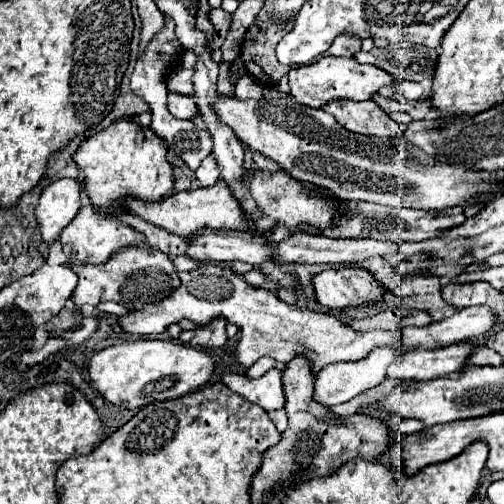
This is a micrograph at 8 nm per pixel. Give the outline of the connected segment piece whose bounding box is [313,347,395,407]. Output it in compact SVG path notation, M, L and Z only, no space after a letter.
M381 347L377 351L371 351L369 357L361 363L331 363L325 365L317 375L315 375L315 391L313 391L313 399L317 403L321 403L323 407L333 407L339 403L345 403L349 399L353 399L355 395L373 389L381 383L381 379L385 379L385 371L389 367L389 363L393 363L393 347Z

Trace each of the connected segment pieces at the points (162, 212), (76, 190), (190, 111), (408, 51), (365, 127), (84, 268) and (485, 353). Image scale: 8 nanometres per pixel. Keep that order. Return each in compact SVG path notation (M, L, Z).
M217 181L213 187L207 187L207 189L195 189L195 191L191 189L191 191L175 193L171 197L165 197L159 203L145 203L145 201L129 197L127 199L127 211L139 215L141 219L145 219L153 225L159 225L159 227L167 229L169 233L181 235L181 237L189 237L189 235L193 235L195 231L199 231L203 227L241 229L241 231L249 229L249 223L243 221L239 203L233 199L227 183L221 183L221 181Z
M57 179L43 189L35 217L39 221L41 237L51 243L59 237L63 227L77 215L81 207L81 189L83 183L77 179Z
M169 91L167 95L167 109L177 119L191 119L197 115L197 105L193 103L193 99L187 95L173 93L173 91Z
M407 43L387 45L383 49L373 47L369 53L355 53L357 63L369 63L387 71L393 79L429 83L433 81L433 71L437 67L437 51L425 47L407 47Z
M339 99L339 101L329 103L329 107L323 107L323 109L327 113L335 115L335 119L341 127L345 127L353 133L375 135L375 137L395 137L395 135L403 133L403 127L399 127L371 99L367 99L367 101Z
M125 247L121 251L115 251L107 263L71 265L71 269L79 277L79 283L71 295L71 301L75 303L77 309L83 305L95 307L101 301L115 301L115 303L121 303L123 307L127 307L129 311L135 311L147 303L155 303L155 301L165 299L181 283L171 259L163 251L155 251L155 249Z
M478 345L469 357L469 363L472 365L493 365L493 367L499 367L499 365L503 365L503 357L486 345Z

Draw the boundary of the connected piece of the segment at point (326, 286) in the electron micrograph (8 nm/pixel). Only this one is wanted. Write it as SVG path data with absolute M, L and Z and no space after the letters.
M331 269L313 277L317 301L331 309L373 307L383 301L383 285L363 269Z

